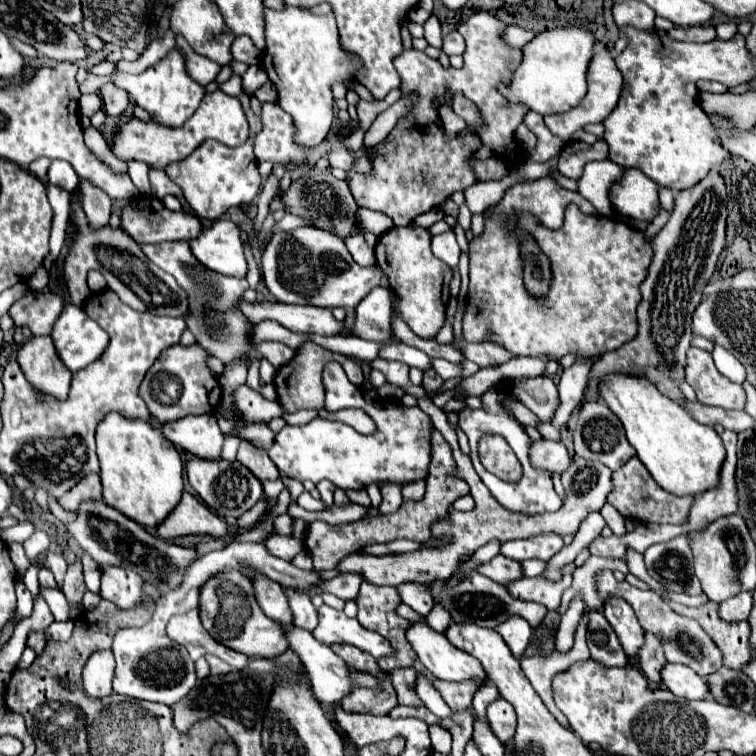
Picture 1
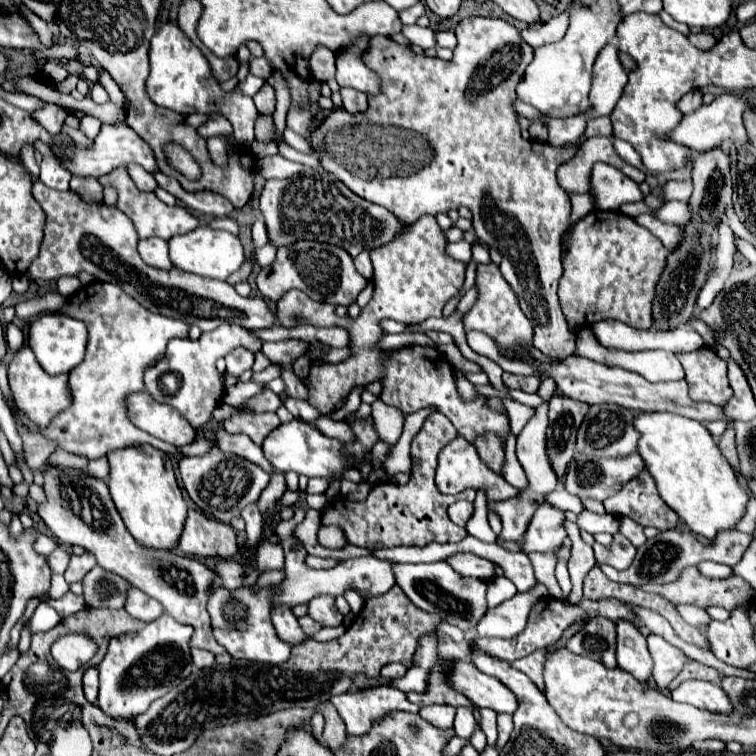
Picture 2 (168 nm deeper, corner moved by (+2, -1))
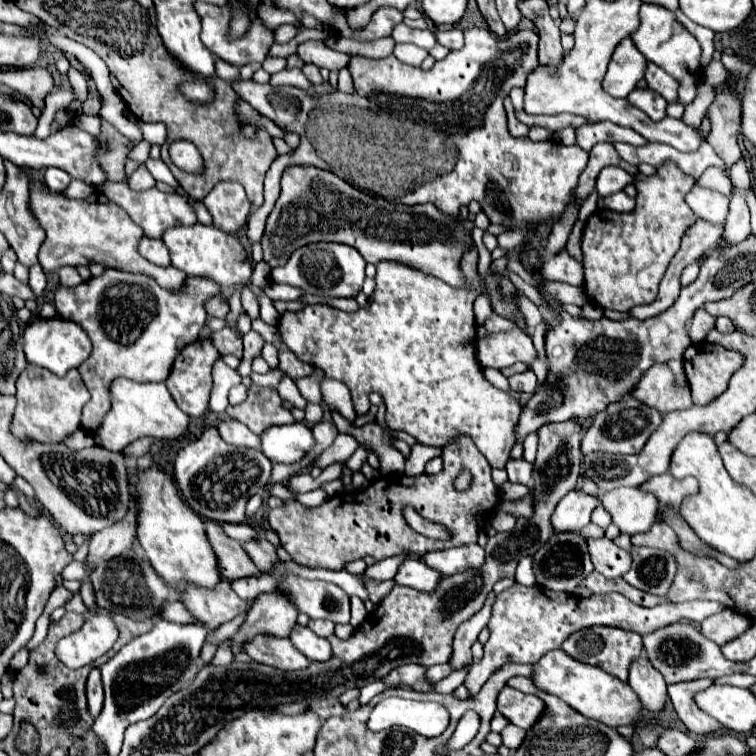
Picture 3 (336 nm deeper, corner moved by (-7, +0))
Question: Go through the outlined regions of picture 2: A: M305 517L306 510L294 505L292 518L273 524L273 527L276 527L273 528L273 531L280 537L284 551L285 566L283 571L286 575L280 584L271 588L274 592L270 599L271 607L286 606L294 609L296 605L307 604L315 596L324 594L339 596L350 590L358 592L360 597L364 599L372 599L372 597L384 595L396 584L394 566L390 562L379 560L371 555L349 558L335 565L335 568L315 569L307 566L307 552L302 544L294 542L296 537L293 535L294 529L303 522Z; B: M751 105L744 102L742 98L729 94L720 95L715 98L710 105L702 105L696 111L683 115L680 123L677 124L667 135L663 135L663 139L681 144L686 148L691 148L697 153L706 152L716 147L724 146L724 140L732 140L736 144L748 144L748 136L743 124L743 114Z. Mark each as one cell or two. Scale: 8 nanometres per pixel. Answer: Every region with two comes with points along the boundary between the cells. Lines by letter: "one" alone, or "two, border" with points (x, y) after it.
A: one
B: one

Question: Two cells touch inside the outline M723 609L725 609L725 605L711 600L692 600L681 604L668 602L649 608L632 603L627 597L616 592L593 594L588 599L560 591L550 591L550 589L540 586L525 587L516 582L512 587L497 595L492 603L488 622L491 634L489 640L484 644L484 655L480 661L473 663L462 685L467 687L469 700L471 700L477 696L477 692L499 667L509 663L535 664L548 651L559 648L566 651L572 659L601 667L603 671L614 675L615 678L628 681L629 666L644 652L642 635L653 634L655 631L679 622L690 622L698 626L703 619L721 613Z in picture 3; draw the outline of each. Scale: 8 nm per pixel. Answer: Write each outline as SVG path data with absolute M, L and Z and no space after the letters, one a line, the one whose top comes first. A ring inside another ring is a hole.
M516 582L497 595L492 603L488 622L491 634L484 644L484 655L480 661L473 663L462 685L467 687L471 700L499 667L509 663L535 664L548 651L562 648L572 633L586 627L610 626L648 635L679 622L698 626L703 619L721 613L723 609L725 605L711 600L692 600L681 604L668 602L649 608L632 603L616 592L593 594L588 599L540 586L525 587Z
M610 626L586 627L572 633L564 641L562 649L572 659L601 667L603 671L607 671L607 673L614 675L615 678L621 679L621 681L628 681L629 666L635 658L644 652L642 635L638 635L634 631L626 631L625 629Z

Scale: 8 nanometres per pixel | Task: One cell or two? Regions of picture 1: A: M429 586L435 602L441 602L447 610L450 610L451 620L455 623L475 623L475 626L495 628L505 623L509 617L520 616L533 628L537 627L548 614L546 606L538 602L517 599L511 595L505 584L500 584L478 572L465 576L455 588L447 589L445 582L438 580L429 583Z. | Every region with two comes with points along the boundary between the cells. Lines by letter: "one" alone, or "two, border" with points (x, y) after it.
A: one

